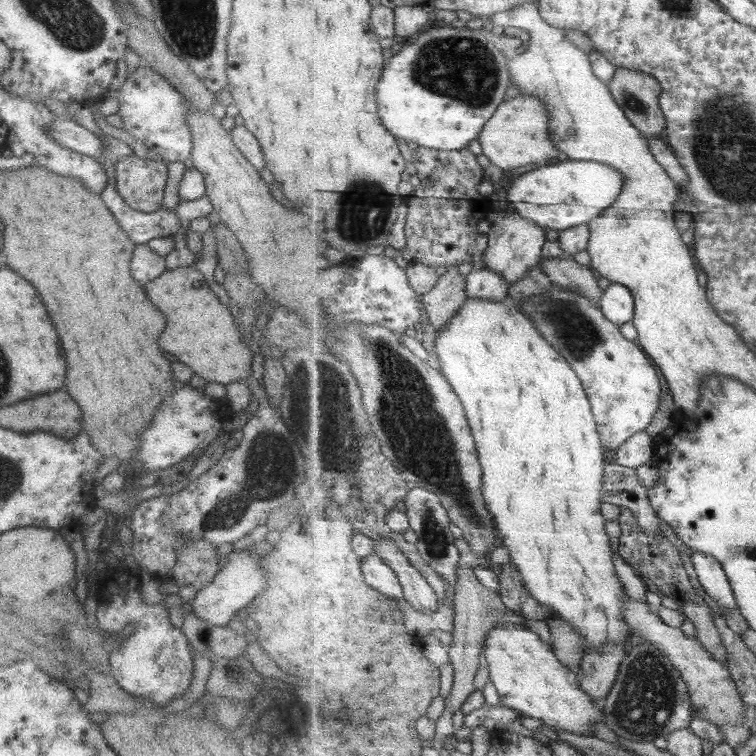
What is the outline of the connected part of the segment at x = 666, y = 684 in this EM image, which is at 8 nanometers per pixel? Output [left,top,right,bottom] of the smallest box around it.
[604,643,696,742]

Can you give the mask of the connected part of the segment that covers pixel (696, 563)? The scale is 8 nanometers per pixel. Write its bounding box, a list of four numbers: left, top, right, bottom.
[691,550,738,610]

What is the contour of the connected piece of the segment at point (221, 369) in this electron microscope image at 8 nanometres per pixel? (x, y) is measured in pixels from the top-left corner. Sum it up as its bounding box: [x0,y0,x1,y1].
[143,266,253,385]

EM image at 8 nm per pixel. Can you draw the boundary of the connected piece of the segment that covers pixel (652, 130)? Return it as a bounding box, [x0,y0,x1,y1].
[608,67,666,138]

